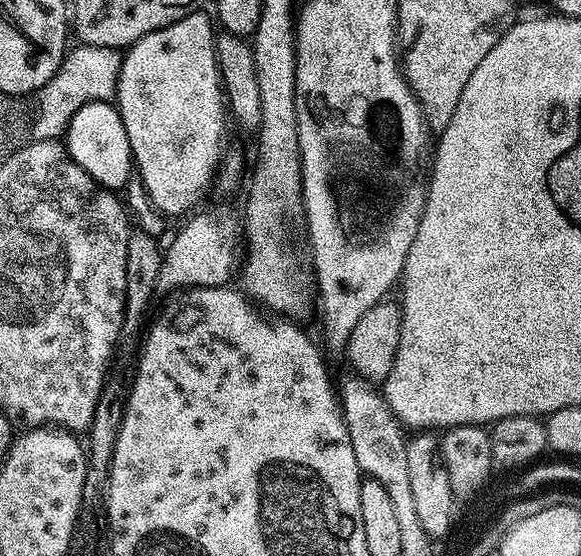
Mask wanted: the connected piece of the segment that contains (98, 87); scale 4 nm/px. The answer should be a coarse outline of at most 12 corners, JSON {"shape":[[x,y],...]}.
{"shape":[[74,44],[42,87],[33,134],[52,141],[89,101],[113,101],[122,54]]}

